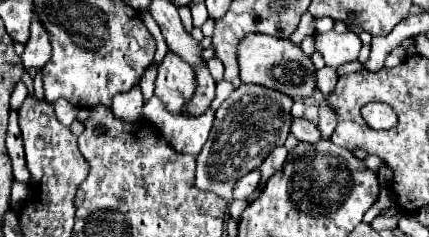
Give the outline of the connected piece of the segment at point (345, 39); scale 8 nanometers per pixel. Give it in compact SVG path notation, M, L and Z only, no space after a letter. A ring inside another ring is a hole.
M327 31L321 35L315 35L315 49L323 53L323 59L331 67L339 67L343 63L355 61L359 57L363 43L357 33L345 31L345 33L335 33Z

